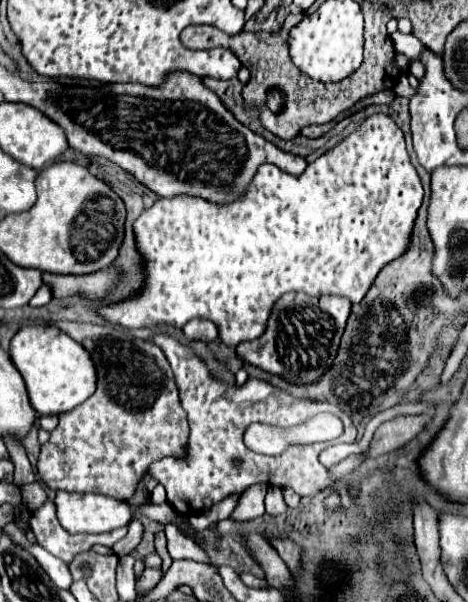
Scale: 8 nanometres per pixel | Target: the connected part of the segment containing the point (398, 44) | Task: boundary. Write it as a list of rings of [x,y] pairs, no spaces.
[[[395,31],[395,33],[391,35],[391,39],[393,39],[393,45],[395,45],[395,51],[405,53],[411,61],[415,61],[415,59],[419,57],[419,53],[425,49],[423,43],[421,43],[417,37],[405,35],[405,33],[401,33],[401,31]]]

